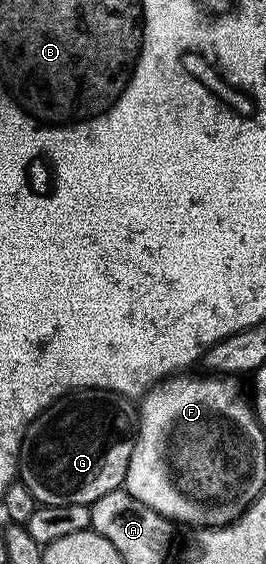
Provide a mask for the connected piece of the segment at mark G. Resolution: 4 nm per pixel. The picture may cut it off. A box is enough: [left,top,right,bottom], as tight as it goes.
[17,389,137,505]

